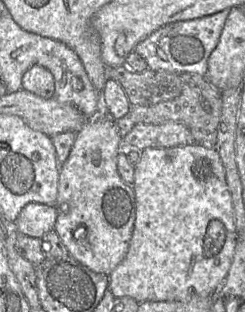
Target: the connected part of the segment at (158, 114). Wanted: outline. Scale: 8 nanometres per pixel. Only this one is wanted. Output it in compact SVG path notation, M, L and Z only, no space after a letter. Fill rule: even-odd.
M182 73L180 79L182 91L178 97L151 106L132 106L126 124L179 122L190 130L194 143L215 148L222 109L221 91L213 87L206 77L198 74Z

